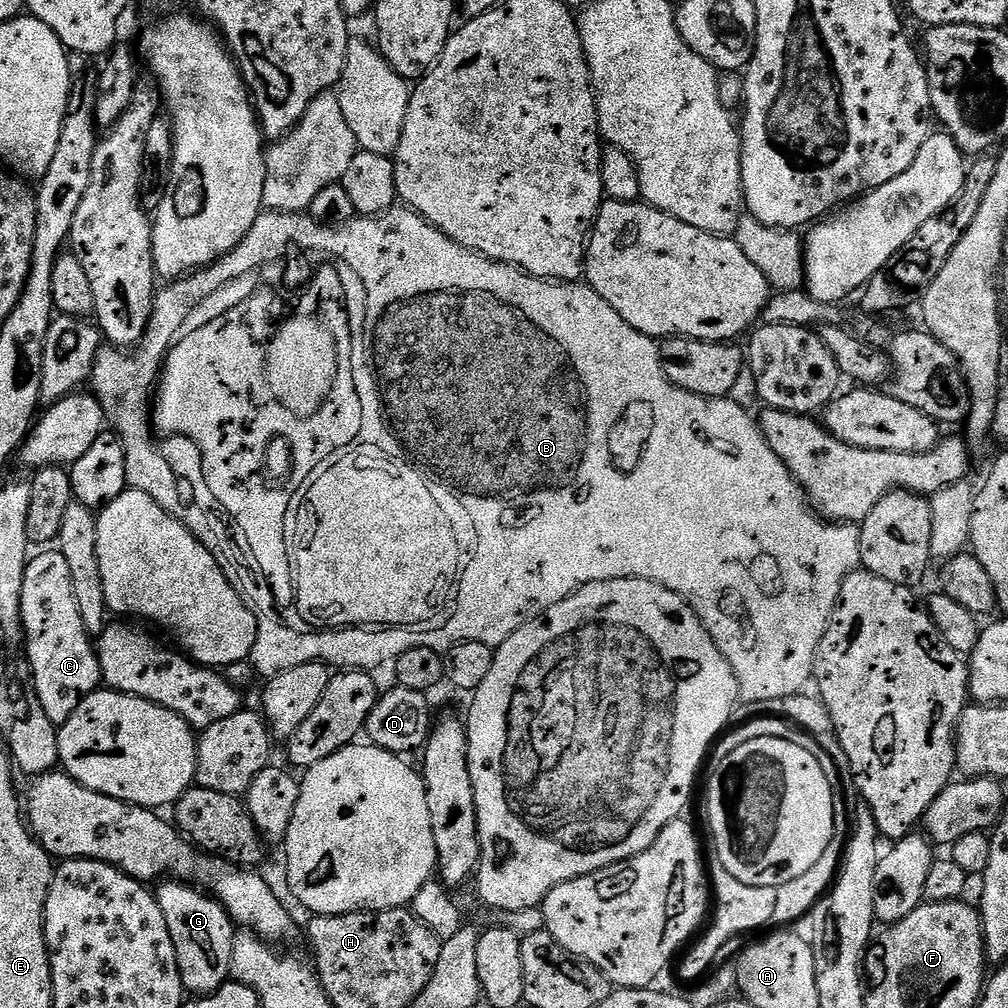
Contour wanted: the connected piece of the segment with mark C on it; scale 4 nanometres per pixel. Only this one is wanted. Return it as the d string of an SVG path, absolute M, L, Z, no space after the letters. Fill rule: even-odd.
M44 550L41 556L33 555L26 566L26 582L22 582L22 622L24 623L24 644L28 648L27 667L38 702L46 710L46 718L57 726L65 724L78 710L78 706L90 693L101 687L100 660L96 656L93 637L82 626L82 614L78 614L78 602L74 602L74 586L70 586L70 565L58 550Z

